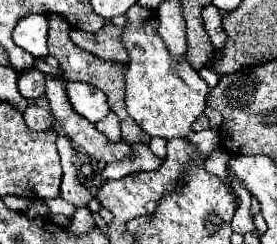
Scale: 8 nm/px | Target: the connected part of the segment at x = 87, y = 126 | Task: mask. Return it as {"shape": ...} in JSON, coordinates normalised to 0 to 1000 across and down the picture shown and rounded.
{"shape":[[[188,303],[166,311],[166,402],[181,418],[188,475],[224,516],[238,557],[260,574],[260,590],[303,607],[325,648],[383,656],[383,664],[469,648],[477,631],[469,590],[397,582],[368,541],[347,533],[339,508],[325,508],[318,492],[296,492],[296,475],[282,475],[253,443],[253,418],[238,410],[231,344]]]}

